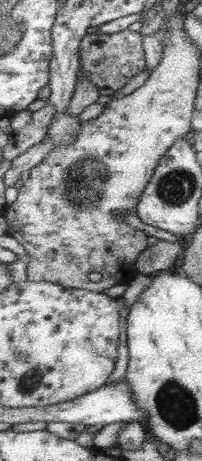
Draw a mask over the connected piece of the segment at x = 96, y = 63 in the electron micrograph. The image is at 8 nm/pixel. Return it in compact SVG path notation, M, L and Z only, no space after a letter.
M125 31L121 36L102 37L87 34L83 36L82 53L79 54L82 68L78 74L78 82L86 76L97 86L100 93L105 96L115 94L121 90L133 76L145 70L145 50L140 32Z

